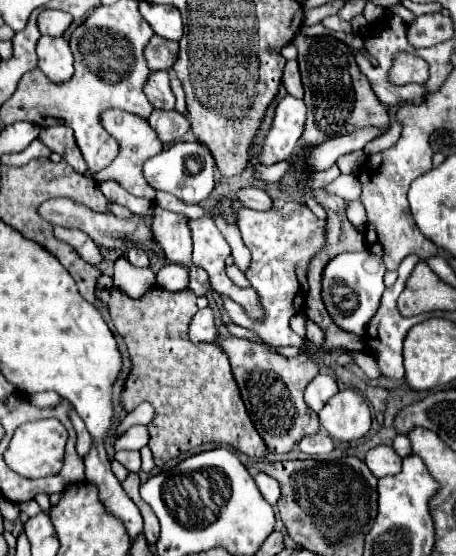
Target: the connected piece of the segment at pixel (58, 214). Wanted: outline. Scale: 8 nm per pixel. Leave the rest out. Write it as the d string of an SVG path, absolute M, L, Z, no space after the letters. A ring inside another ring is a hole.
M52 198L52 200L46 200L44 204L40 204L38 212L40 212L40 216L44 220L48 220L48 222L52 222L56 226L68 226L68 228L84 230L92 240L96 240L96 244L100 248L122 248L122 246L128 246L130 240L138 234L138 228L142 228L142 248L152 250L156 254L162 254L160 244L152 236L152 228L150 228L152 216L132 216L130 220L120 220L114 214L92 212L90 208L84 208L84 204L80 204L80 202L72 200L72 198Z

